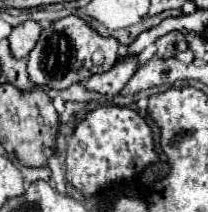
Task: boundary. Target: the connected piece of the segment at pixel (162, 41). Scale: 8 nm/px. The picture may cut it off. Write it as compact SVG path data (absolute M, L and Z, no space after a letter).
M172 31L172 33L166 33L164 37L156 39L156 47L158 47L156 55L160 59L170 59L170 57L176 57L178 53L186 51L188 43L180 31Z

